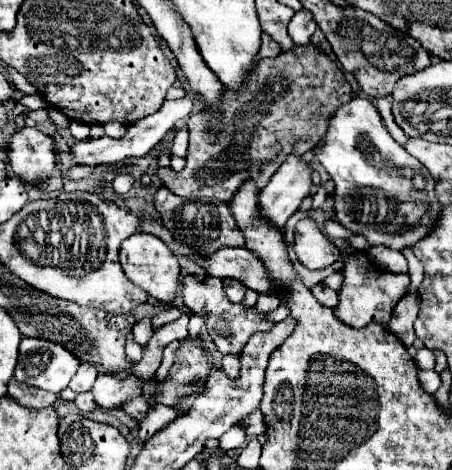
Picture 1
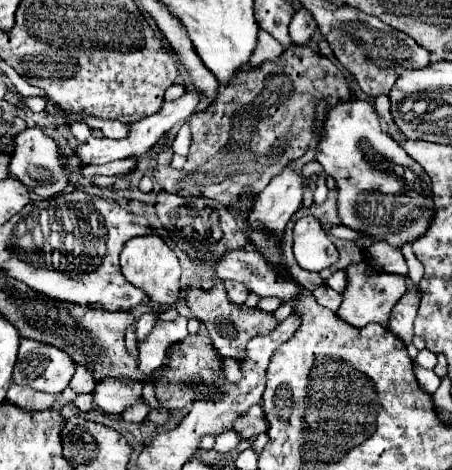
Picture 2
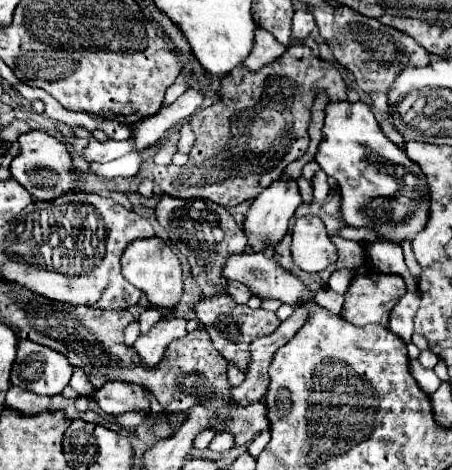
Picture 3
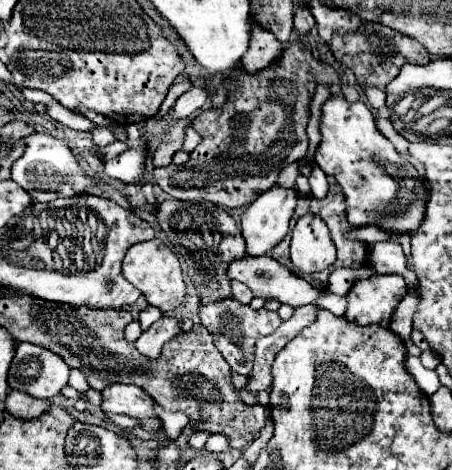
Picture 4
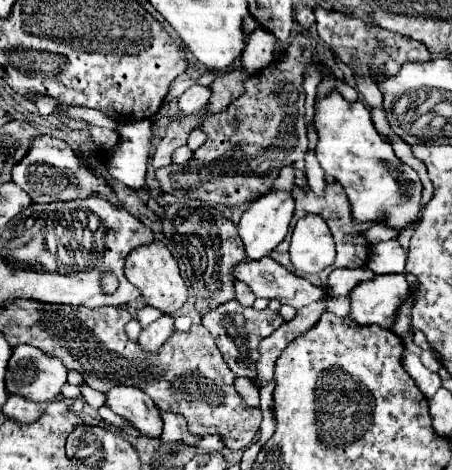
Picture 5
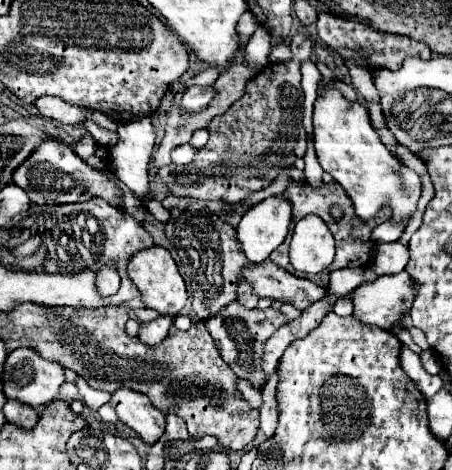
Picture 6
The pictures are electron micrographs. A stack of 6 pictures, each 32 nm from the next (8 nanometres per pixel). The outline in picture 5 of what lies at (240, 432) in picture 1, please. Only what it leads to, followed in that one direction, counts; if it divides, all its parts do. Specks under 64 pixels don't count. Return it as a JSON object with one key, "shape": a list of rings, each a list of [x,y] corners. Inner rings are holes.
{"shape":[[[204,436],[202,448],[206,452],[222,452],[226,446],[224,446],[224,440],[220,436]]]}

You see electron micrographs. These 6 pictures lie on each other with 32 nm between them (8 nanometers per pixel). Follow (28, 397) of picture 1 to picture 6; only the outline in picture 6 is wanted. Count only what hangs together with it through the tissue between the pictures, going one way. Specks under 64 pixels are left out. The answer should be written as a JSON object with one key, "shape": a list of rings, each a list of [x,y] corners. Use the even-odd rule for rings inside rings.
{"shape":[[[8,400],[4,404],[6,420],[16,424],[16,426],[22,426],[22,428],[34,426],[38,422],[42,410],[44,410],[44,406],[30,406],[30,404],[24,404],[24,402],[18,402],[18,400]]]}

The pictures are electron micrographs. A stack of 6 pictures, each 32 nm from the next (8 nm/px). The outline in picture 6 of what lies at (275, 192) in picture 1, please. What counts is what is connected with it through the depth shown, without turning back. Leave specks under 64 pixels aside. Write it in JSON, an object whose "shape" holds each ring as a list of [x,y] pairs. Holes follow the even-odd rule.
{"shape":[[[284,194],[270,196],[250,206],[236,226],[238,240],[246,258],[254,264],[266,260],[270,252],[284,242],[290,220],[292,202]]]}

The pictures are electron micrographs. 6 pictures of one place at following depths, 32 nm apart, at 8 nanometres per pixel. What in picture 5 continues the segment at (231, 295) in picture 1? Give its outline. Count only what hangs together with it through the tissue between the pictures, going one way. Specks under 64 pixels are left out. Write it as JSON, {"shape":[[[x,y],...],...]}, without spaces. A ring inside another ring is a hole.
{"shape":[[[234,282],[234,292],[236,292],[236,300],[244,306],[252,306],[252,302],[256,300],[256,296],[252,294],[252,290],[244,284],[244,282]]]}

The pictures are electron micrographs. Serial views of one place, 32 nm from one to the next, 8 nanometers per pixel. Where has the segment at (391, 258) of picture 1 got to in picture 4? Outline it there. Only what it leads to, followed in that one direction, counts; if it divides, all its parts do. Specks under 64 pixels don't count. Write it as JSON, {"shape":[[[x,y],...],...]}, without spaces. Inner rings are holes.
{"shape":[[[396,238],[372,244],[370,254],[368,254],[368,266],[378,274],[400,274],[400,276],[404,276],[408,280],[410,288],[416,284],[414,274],[406,268],[406,258],[404,258],[402,246]]]}

